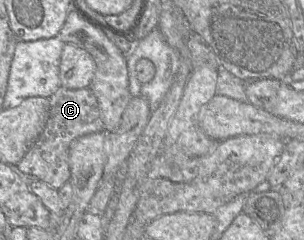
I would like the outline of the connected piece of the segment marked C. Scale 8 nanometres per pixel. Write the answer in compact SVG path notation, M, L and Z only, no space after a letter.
M60 86L59 89L49 97L49 103L49 116L43 131L17 166L22 172L35 176L38 180L45 182L52 188L59 189L70 179L69 146L71 142L83 135L102 132L104 131L104 126L97 99L90 87L67 89Z

